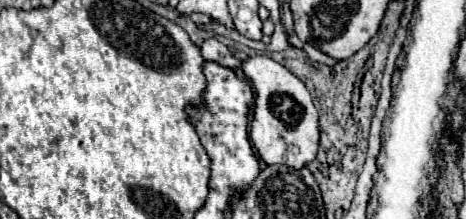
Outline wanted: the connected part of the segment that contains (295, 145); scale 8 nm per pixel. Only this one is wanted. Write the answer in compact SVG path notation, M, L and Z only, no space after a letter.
M210 37L202 43L202 57L210 61L218 61L220 65L226 65L230 69L240 67L246 75L246 79L252 83L256 91L256 103L254 103L254 119L250 123L250 141L256 153L264 163L278 163L288 165L292 169L302 169L308 163L316 159L318 143L320 143L320 131L318 131L318 111L312 103L312 97L304 83L294 77L286 67L272 61L266 55L250 57L248 61L238 61L230 55L224 41Z

